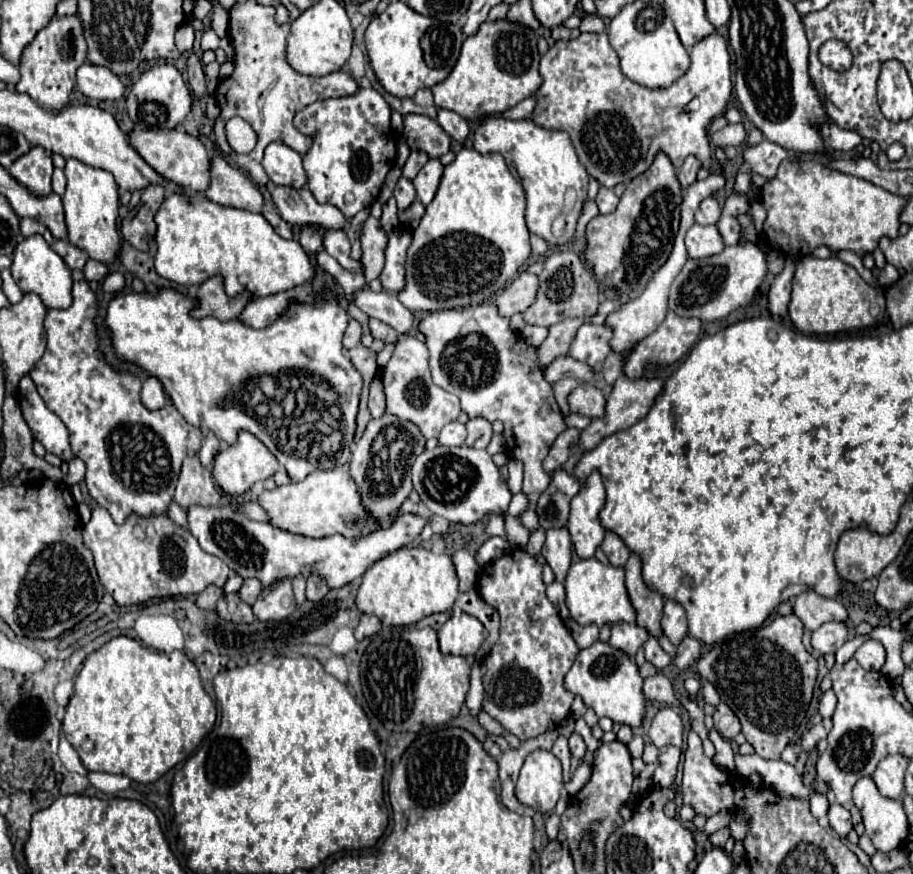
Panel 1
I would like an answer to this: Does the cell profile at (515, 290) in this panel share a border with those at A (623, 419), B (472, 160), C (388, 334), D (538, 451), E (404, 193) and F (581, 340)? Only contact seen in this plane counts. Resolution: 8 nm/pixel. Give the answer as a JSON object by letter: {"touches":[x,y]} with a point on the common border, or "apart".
{"A":"apart","B":{"touches":[505,285]},"C":"apart","D":{"touches":[497,310]},"E":"apart","F":"apart"}

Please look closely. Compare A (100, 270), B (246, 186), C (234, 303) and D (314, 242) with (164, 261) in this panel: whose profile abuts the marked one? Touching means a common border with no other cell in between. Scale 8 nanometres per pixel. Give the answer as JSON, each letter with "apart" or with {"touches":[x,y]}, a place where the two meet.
{"A":"apart","B":{"touches":[230,205]},"C":{"touches":[224,286]},"D":{"touches":[302,248]}}

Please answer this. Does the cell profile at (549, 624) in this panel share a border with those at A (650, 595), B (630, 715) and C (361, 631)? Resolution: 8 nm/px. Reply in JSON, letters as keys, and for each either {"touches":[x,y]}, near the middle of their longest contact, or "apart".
{"A":"apart","B":{"touches":[567,673]},"C":"apart"}

